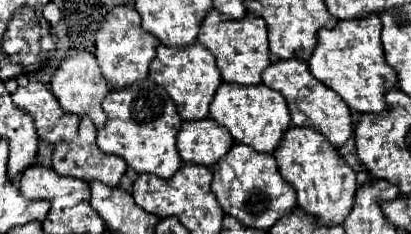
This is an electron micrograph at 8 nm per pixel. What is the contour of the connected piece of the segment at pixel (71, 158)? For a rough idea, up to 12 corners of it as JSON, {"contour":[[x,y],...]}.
{"contour":[[83,117],[77,139],[55,143],[53,169],[117,187],[123,157],[103,153]]}

